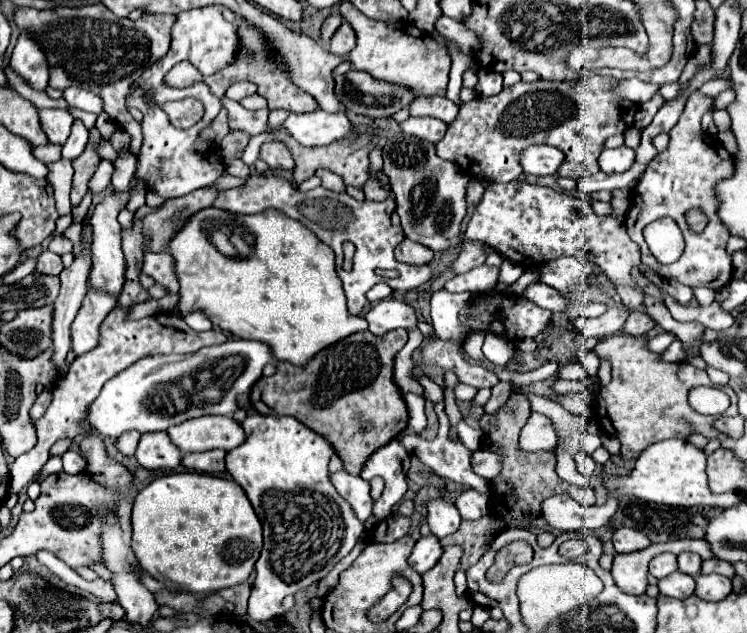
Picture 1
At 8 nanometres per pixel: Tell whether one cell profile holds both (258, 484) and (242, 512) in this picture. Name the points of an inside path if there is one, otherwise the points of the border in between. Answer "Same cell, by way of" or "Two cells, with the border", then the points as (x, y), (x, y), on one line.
Two cells, with the border (232, 478), (245, 491), (255, 514), (257, 514), (257, 518), (259, 518), (262, 524), (264, 544), (259, 559), (255, 564), (252, 577)

